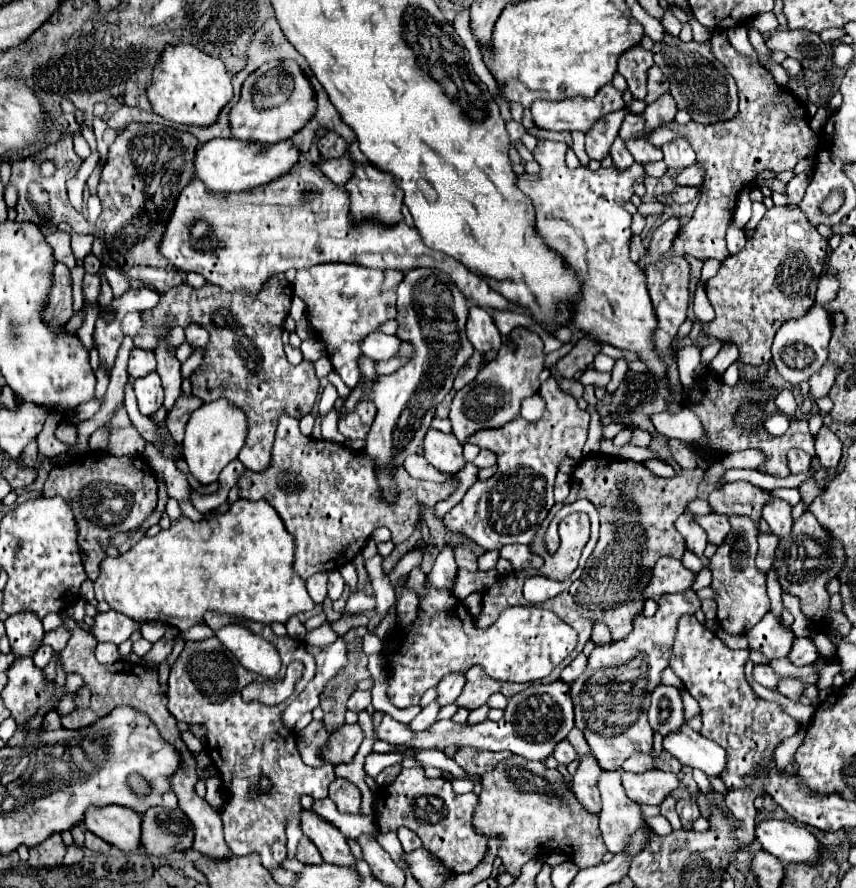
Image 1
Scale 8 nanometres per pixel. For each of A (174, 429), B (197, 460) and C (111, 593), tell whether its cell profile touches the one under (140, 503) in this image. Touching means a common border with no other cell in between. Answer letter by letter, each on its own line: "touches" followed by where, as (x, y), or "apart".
A: apart
B: apart
C: touches (99, 569)

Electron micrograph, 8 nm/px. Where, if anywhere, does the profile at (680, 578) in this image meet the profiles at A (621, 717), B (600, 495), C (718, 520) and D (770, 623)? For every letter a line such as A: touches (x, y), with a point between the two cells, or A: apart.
A: touches (673, 593)
B: touches (652, 570)
C: apart
D: apart

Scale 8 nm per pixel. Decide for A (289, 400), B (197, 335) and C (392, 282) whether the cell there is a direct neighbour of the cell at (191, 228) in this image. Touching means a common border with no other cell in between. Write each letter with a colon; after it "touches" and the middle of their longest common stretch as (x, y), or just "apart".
A: touches (241, 291)
B: apart
C: touches (395, 270)

